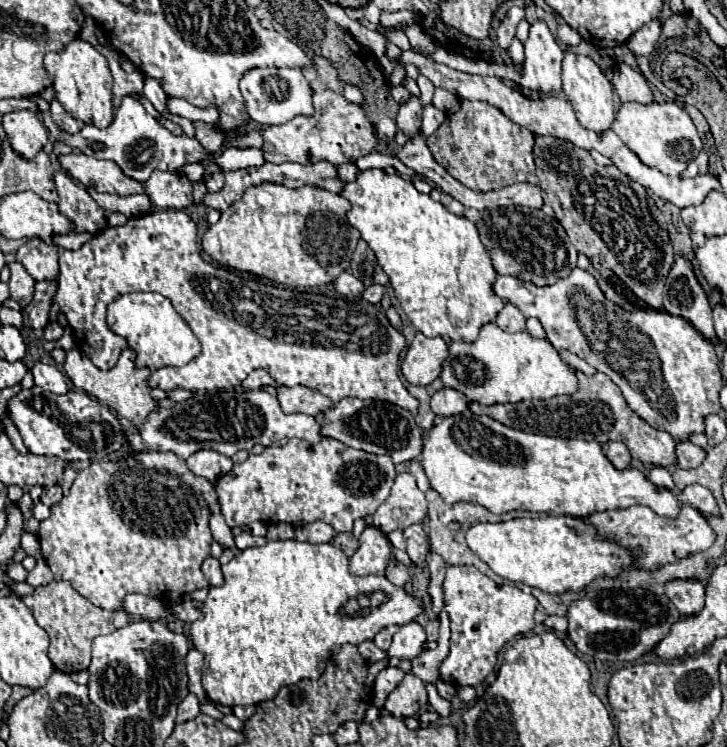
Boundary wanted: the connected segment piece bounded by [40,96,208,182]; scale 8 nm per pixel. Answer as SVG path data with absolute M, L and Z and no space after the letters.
M124 96L122 104L116 110L114 120L108 128L98 130L96 126L84 126L84 140L82 140L82 130L78 134L62 132L50 118L50 112L40 112L40 116L56 140L66 142L70 148L82 150L86 156L116 162L126 176L130 176L132 180L138 180L138 182L146 182L150 178L152 170L180 172L182 166L186 166L190 162L202 162L208 156L208 150L204 150L196 138L190 138L186 134L176 136L174 132L164 128L154 116L150 116L144 110L144 106L140 104L140 100L136 96Z

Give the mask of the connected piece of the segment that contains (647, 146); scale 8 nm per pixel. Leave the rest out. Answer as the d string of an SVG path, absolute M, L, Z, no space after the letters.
M652 102L648 106L622 104L612 124L612 130L640 158L640 162L668 176L678 176L680 172L684 172L688 162L696 158L696 154L702 150L702 142L696 132L696 126L692 124L690 116L674 102L666 102L666 104Z

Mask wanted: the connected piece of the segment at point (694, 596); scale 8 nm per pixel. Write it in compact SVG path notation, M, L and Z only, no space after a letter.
M696 578L666 582L664 590L680 614L696 614L704 606L704 582Z

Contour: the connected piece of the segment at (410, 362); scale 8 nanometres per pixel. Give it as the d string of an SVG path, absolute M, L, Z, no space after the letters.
M418 332L402 360L402 374L410 384L428 386L440 376L446 356L448 344L442 338L428 338Z

